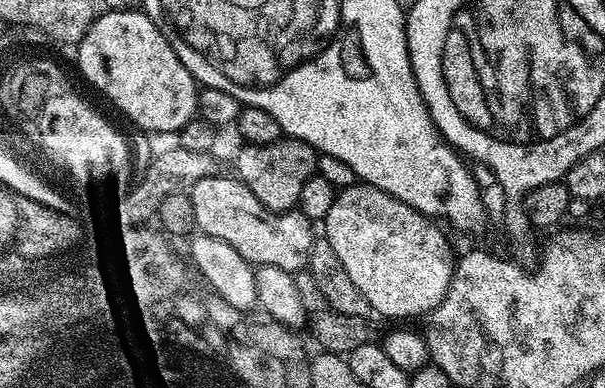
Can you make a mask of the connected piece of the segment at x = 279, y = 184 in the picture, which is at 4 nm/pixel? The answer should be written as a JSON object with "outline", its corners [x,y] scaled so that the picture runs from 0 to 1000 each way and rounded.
{"outline":[[[469,353],[445,374],[408,369],[388,399],[388,441],[395,469],[402,472],[446,544],[479,544],[498,508],[504,466],[524,441],[524,392],[504,363]]]}

